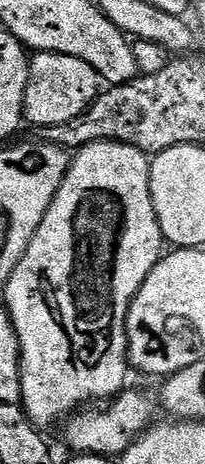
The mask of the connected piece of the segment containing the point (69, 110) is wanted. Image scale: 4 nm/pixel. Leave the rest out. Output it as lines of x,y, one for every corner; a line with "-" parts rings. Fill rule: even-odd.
34,53
30,57
30,74
22,116
35,127
68,123
80,116
98,98
99,92
98,73
91,65
84,63
84,59
59,53

